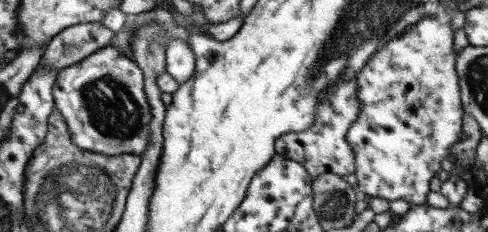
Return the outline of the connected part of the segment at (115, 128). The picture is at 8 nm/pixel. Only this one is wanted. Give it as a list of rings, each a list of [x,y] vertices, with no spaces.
[[[110,45],[100,48],[94,51],[90,56],[88,56],[88,58],[84,58],[72,66],[61,69],[53,89],[55,92],[56,107],[58,107],[60,112],[64,115],[73,141],[80,148],[109,156],[134,154],[142,157],[142,155],[148,151],[148,148],[151,146],[151,126],[149,123],[153,121],[153,108],[151,107],[149,98],[147,97],[147,90],[145,89],[145,72],[128,53]]]

